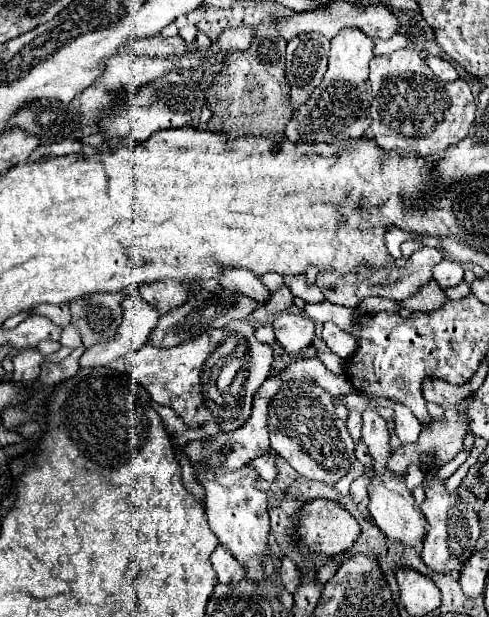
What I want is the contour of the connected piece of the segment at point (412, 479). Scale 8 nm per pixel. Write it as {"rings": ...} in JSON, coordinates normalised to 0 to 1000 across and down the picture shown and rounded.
{"rings":[[[838,754],[834,763],[830,763],[830,786],[834,786],[834,793],[843,793],[851,786],[863,786],[863,780],[867,780],[867,767],[859,763],[859,757]]]}

